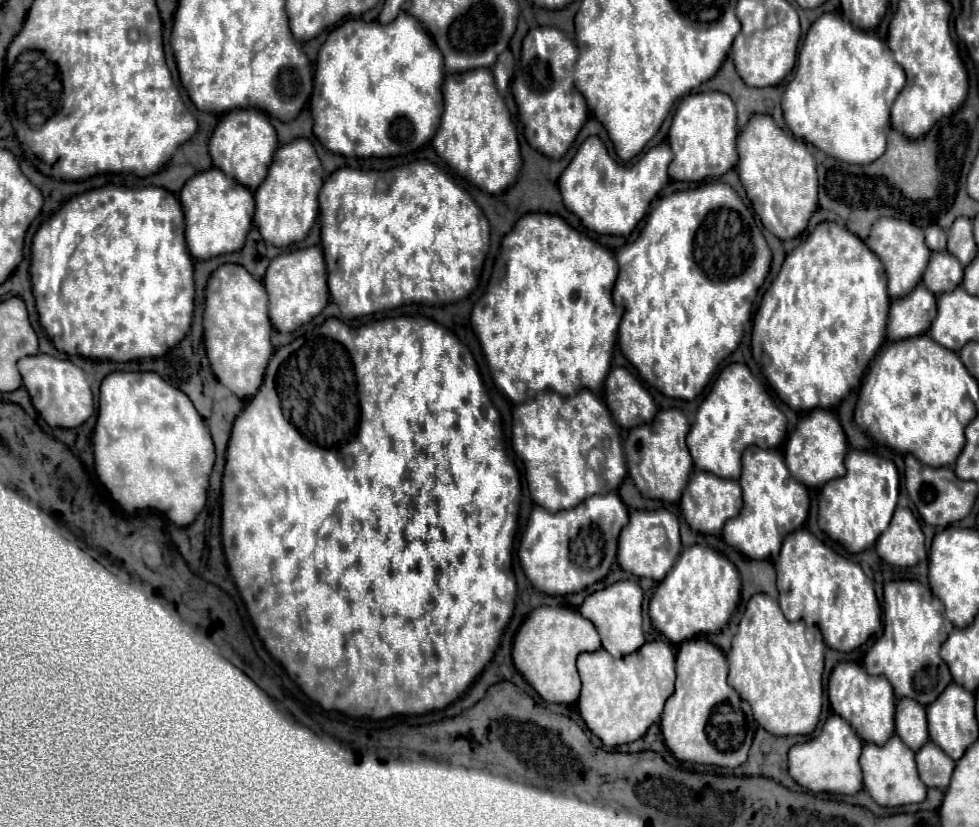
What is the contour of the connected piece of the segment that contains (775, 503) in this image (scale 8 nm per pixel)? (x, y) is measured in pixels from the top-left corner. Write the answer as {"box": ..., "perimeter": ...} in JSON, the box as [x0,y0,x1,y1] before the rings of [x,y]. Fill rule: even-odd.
{"box":[724,446,810,560],"perimeter":[[[750,446],[742,454],[742,478],[744,506],[736,518],[724,524],[724,540],[754,560],[772,560],[780,552],[780,542],[792,530],[806,524],[810,508],[808,490],[802,482],[796,482],[784,464],[784,456],[778,450],[764,450]]]}

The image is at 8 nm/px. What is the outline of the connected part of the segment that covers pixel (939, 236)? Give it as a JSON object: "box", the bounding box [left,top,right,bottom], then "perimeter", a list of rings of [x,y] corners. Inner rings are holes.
{"box":[924,224,946,250],"perimeter":[[[932,224],[924,230],[924,236],[926,236],[926,246],[930,250],[946,250],[946,234],[940,226]]]}

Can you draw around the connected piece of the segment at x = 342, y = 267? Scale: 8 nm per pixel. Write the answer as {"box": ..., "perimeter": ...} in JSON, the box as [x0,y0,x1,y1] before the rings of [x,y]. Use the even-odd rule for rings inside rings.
{"box":[318,160,490,318],"perimeter":[[[414,160],[390,170],[338,168],[326,178],[318,202],[322,248],[330,274],[328,288],[344,318],[360,318],[406,302],[420,302],[420,290],[424,290],[424,304],[452,304],[474,290],[490,244],[488,220],[470,194],[458,188],[432,162]]]}

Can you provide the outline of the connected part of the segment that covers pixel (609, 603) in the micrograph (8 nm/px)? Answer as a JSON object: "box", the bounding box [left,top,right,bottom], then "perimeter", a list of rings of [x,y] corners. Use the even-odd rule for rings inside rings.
{"box":[580,580,646,658],"perimeter":[[[620,580],[588,594],[580,606],[580,614],[594,622],[602,638],[602,648],[606,648],[614,658],[632,654],[646,642],[642,632],[642,588],[636,582]]]}

